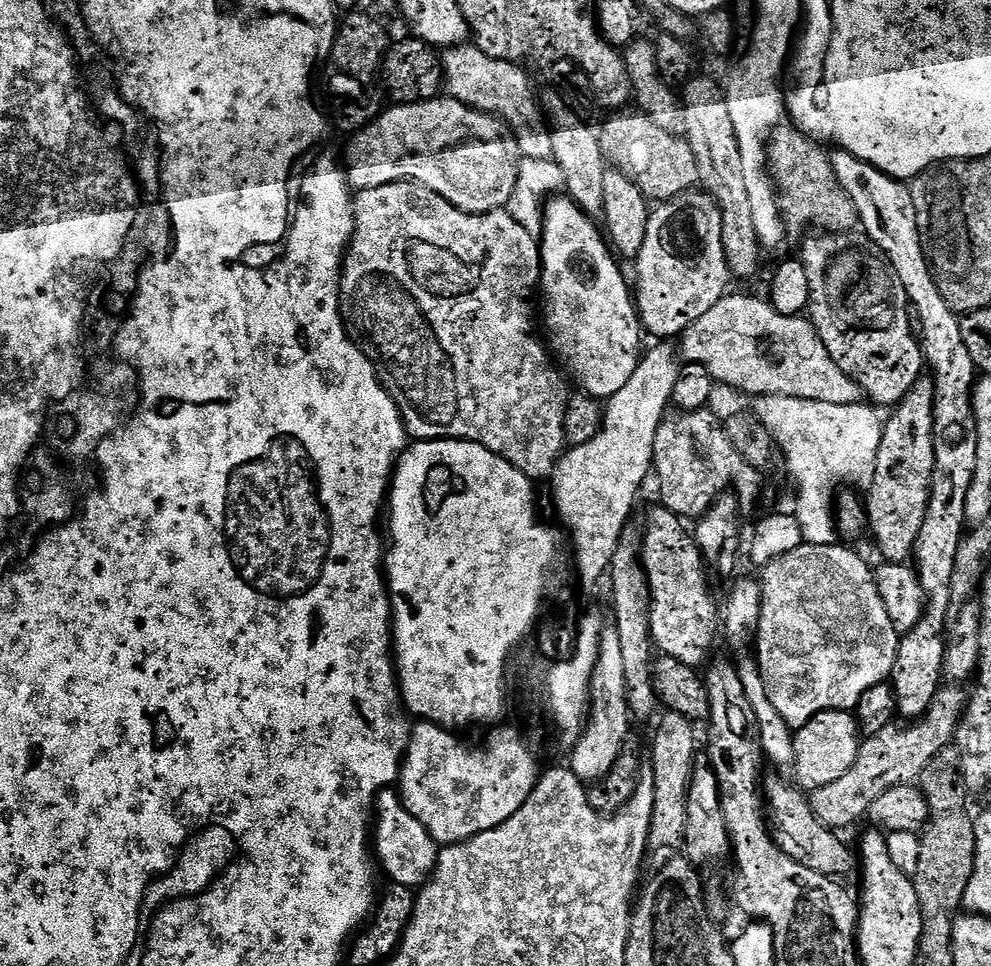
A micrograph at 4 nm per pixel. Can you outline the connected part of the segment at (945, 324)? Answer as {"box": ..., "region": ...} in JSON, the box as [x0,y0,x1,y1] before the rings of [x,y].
{"box":[830,150,961,365],"region":[[[836,150],[830,156],[830,172],[834,177],[835,183],[839,189],[846,193],[848,200],[851,201],[856,212],[860,215],[863,227],[867,235],[870,236],[889,255],[890,262],[894,270],[898,270],[898,278],[902,278],[902,286],[906,286],[909,305],[914,309],[915,315],[924,319],[924,336],[922,332],[922,351],[926,357],[927,363],[931,365],[934,362],[940,362],[940,356],[946,356],[948,342],[952,342],[954,332],[961,328],[961,317],[955,316],[954,308],[942,298],[938,290],[936,280],[932,277],[932,265],[928,263],[928,253],[924,243],[924,234],[922,231],[922,216],[918,211],[918,200],[912,197],[912,192],[907,183],[903,180],[895,180],[892,176],[886,175],[882,170],[867,164],[865,160],[860,160],[854,154],[843,150]]]}

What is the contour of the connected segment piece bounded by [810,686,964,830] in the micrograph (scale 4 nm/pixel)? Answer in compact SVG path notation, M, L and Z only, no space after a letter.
M954 686L941 687L935 695L935 699L927 707L927 712L912 724L914 725L913 728L891 726L876 736L867 737L861 743L860 757L858 757L856 765L848 773L828 786L812 790L810 801L814 814L823 824L827 824L833 830L843 830L842 828L848 828L851 824L858 823L863 816L867 817L871 813L872 808L878 802L878 798L882 798L882 794L886 794L892 788L897 788L899 784L911 784L923 777L933 761L937 759L935 756L939 752L943 753L949 747L944 740L951 745L957 739L956 731L960 728L960 719L963 716L964 696L960 693L960 690Z

